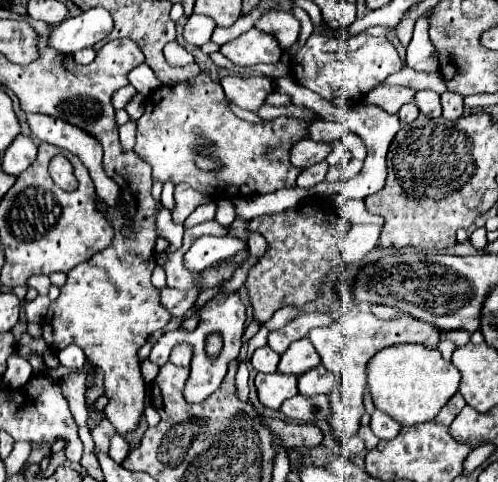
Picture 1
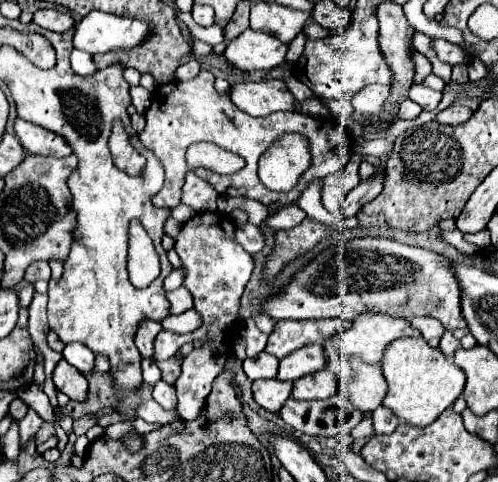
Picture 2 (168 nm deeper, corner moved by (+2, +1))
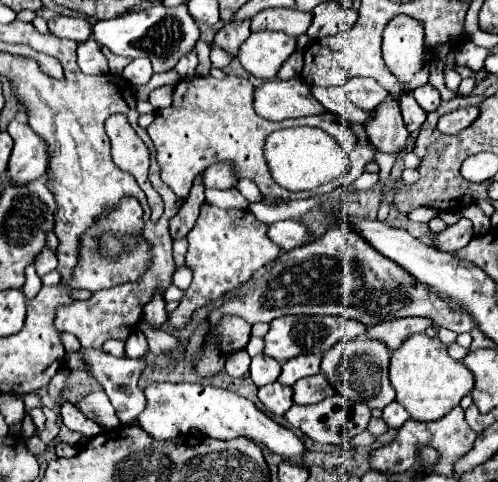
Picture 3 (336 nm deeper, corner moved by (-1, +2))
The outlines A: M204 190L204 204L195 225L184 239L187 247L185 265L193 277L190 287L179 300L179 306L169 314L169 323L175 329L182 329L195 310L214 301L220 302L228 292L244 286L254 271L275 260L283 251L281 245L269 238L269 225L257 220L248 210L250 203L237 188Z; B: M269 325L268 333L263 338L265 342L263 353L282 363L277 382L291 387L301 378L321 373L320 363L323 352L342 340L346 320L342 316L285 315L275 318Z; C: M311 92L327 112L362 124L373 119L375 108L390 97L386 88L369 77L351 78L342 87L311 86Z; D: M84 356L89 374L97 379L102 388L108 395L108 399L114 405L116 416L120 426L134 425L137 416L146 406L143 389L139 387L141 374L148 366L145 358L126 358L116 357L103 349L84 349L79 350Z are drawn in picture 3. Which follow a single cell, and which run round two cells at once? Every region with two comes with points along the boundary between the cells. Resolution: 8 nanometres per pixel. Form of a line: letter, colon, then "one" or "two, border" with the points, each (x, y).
A: two, border (205, 200), (207, 203), (225, 209), (230, 207), (247, 209)
B: two, border (321, 355), (319, 353), (301, 353), (286, 359), (282, 363)
C: two, border (342, 87), (342, 91), (351, 103), (368, 111), (373, 111)
D: one

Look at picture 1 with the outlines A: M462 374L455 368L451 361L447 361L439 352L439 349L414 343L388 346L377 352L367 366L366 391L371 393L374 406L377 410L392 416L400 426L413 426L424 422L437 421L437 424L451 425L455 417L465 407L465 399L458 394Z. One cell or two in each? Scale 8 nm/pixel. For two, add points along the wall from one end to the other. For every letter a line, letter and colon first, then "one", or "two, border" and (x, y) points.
A: two, border (457, 393), (436, 414), (434, 420)

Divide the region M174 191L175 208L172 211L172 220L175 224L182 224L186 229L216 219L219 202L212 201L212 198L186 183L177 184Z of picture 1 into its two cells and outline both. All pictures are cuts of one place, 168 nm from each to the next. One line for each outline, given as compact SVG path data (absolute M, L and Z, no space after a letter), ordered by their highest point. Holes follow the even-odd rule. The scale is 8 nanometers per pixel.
M186 183L177 184L174 190L175 208L172 211L172 220L175 224L182 224L183 221L201 204L212 202L206 194L194 190L193 187Z
M212 201L206 204L201 204L191 212L185 221L183 221L183 226L186 228L192 228L196 224L201 224L208 220L216 219L217 205L219 202Z

